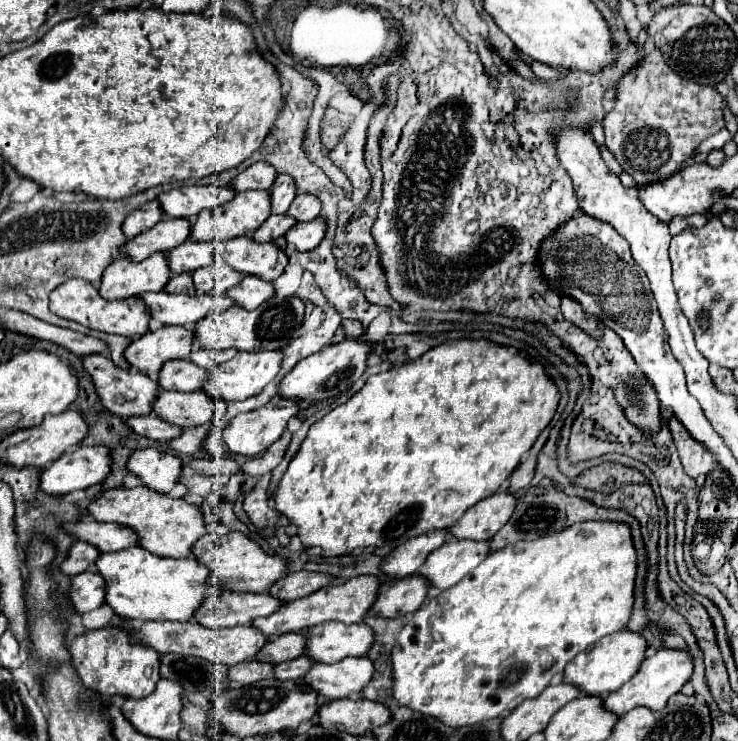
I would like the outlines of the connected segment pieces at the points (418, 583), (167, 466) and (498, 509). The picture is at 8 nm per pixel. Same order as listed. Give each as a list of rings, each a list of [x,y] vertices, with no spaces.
[[[418,574],[402,578],[392,584],[382,596],[378,596],[378,600],[372,604],[372,612],[380,618],[398,618],[412,614],[422,606],[428,588],[430,586],[426,586],[422,578],[418,578]]]
[[[142,448],[128,458],[126,468],[134,476],[138,476],[150,490],[170,492],[170,488],[178,482],[182,462],[174,454],[160,452],[156,448]]]
[[[498,492],[484,498],[478,506],[472,506],[452,528],[450,534],[456,540],[490,540],[508,520],[514,510],[514,496]]]

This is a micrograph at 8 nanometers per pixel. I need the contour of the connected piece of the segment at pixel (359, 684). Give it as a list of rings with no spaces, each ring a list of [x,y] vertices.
[[[366,656],[362,658],[344,658],[334,664],[318,664],[312,666],[302,678],[296,682],[312,688],[324,700],[336,698],[360,698],[362,688],[372,678],[374,666]]]

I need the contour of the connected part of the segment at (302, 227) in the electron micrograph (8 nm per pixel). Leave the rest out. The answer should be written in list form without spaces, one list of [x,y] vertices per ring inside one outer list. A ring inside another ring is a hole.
[[[316,218],[314,222],[298,222],[292,226],[290,232],[286,232],[286,242],[292,244],[298,252],[308,252],[314,246],[318,246],[318,242],[322,242],[324,238],[324,230],[326,224],[322,222],[322,218]]]

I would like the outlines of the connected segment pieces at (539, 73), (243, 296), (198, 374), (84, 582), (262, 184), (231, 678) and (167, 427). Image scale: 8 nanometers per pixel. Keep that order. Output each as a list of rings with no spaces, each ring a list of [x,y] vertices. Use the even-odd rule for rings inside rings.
[[[532,62],[530,68],[532,68],[532,72],[536,74],[536,78],[540,78],[540,80],[562,78],[562,72],[560,72],[560,70],[556,70],[556,68],[552,68],[552,66],[542,66],[540,62]]]
[[[246,276],[240,284],[232,286],[226,296],[246,308],[246,310],[254,310],[258,308],[262,302],[266,302],[268,298],[274,296],[274,288],[272,288],[272,282],[262,282],[260,278],[254,278],[254,276]]]
[[[170,360],[162,364],[158,372],[158,384],[164,390],[178,390],[178,392],[194,392],[202,390],[208,372],[200,366],[192,364],[190,360]]]
[[[86,570],[72,578],[72,586],[68,590],[68,600],[78,614],[100,608],[102,602],[102,580],[96,578],[94,572]]]
[[[256,162],[256,164],[248,166],[246,170],[242,170],[232,180],[230,186],[234,188],[234,192],[270,190],[270,186],[274,184],[274,178],[276,178],[276,170],[268,162]]]
[[[240,662],[232,668],[228,668],[228,682],[236,682],[236,684],[250,684],[250,682],[258,682],[264,678],[270,678],[270,670],[274,666],[272,664],[264,664],[264,662]]]
[[[154,414],[126,418],[126,424],[134,434],[146,436],[146,438],[152,438],[152,440],[162,440],[162,442],[166,442],[170,438],[176,438],[180,434],[178,426],[164,422],[162,418],[158,418]]]

